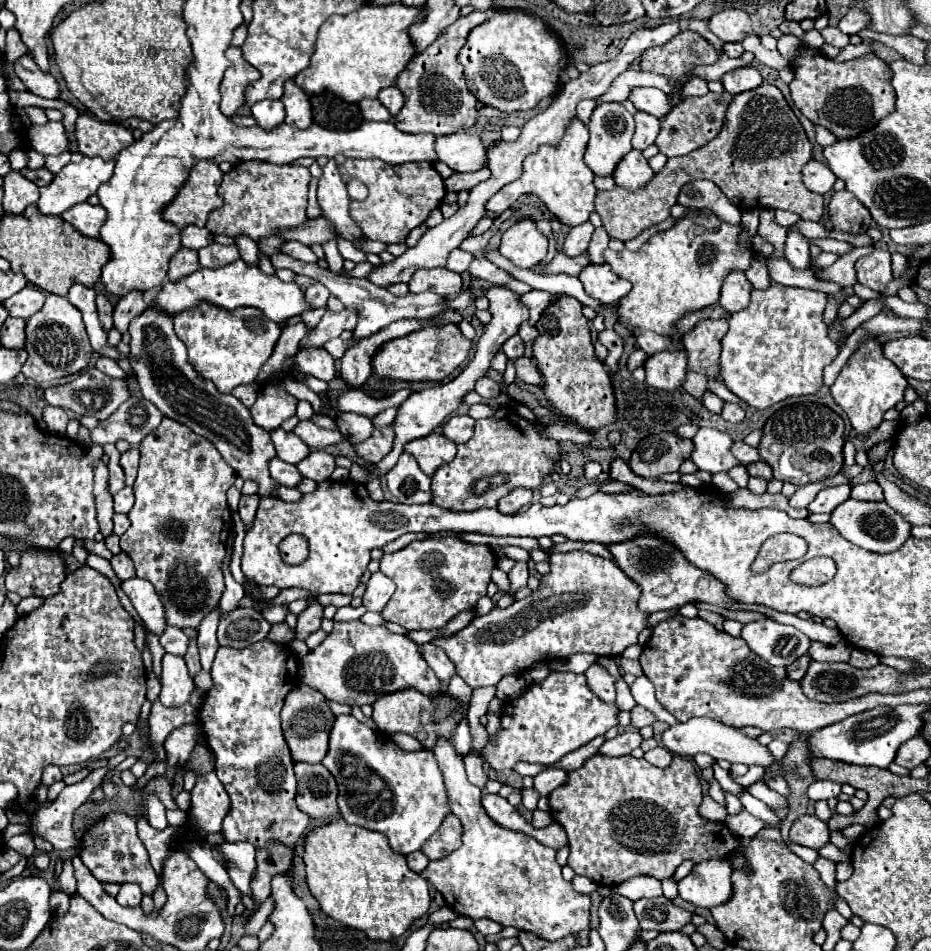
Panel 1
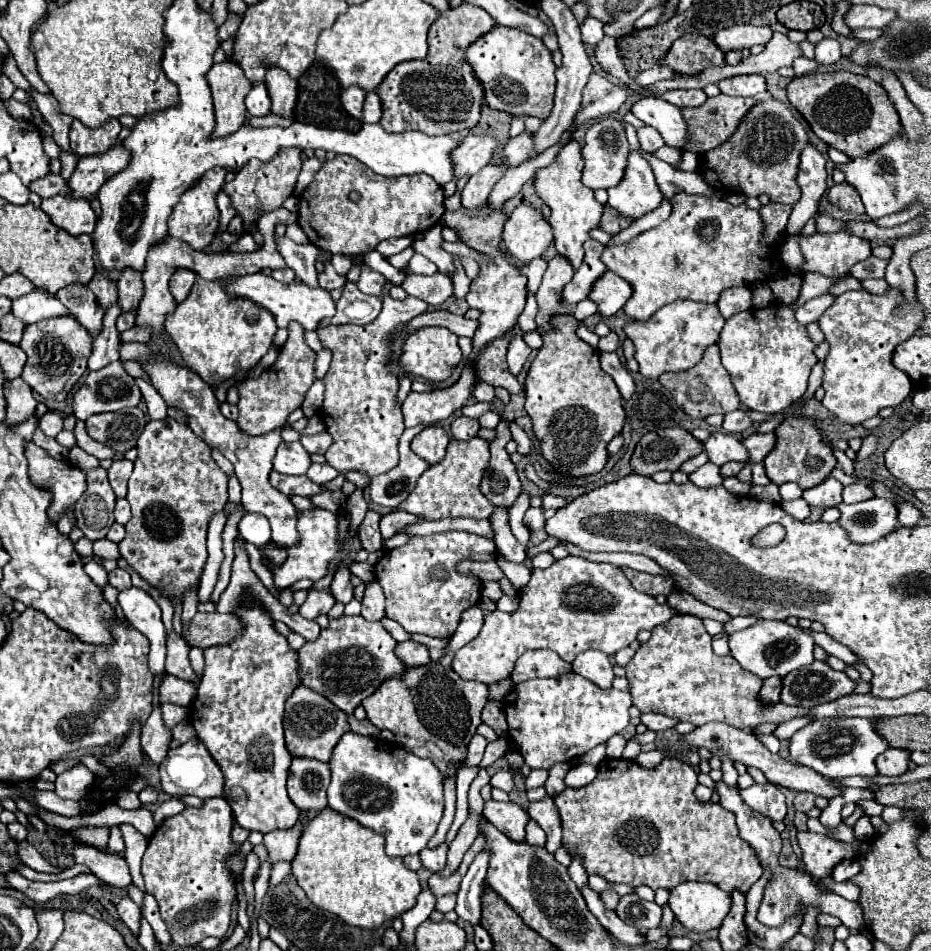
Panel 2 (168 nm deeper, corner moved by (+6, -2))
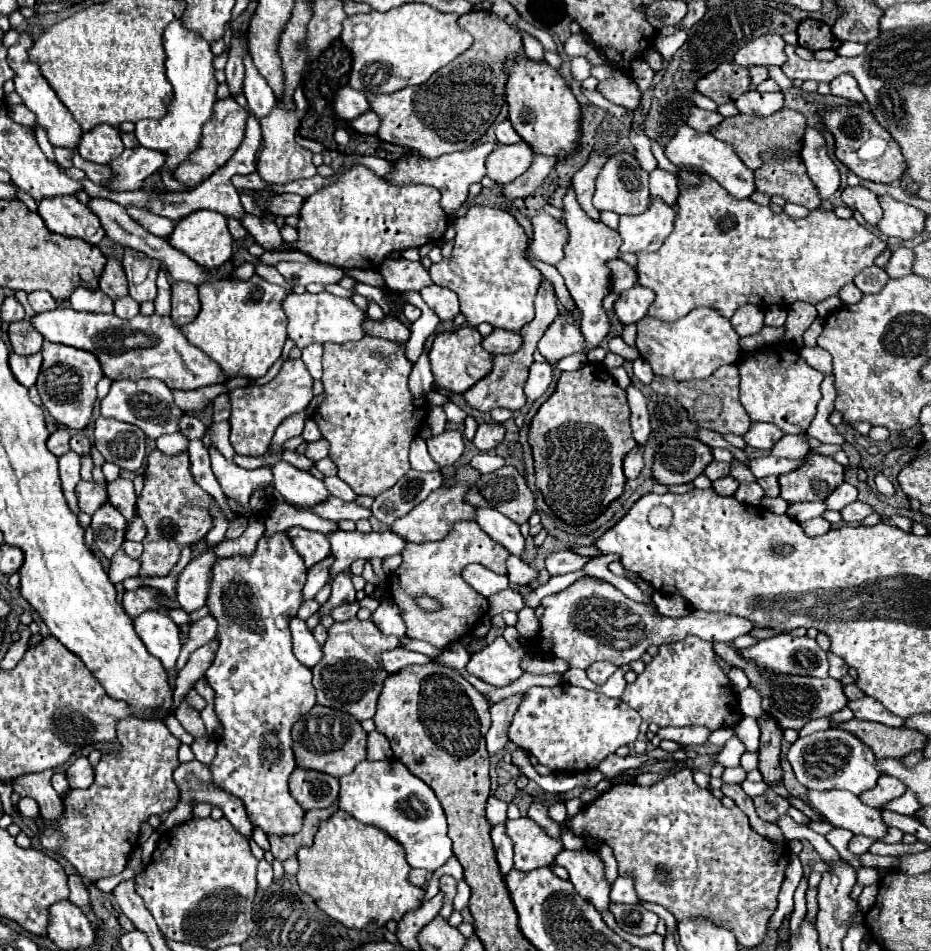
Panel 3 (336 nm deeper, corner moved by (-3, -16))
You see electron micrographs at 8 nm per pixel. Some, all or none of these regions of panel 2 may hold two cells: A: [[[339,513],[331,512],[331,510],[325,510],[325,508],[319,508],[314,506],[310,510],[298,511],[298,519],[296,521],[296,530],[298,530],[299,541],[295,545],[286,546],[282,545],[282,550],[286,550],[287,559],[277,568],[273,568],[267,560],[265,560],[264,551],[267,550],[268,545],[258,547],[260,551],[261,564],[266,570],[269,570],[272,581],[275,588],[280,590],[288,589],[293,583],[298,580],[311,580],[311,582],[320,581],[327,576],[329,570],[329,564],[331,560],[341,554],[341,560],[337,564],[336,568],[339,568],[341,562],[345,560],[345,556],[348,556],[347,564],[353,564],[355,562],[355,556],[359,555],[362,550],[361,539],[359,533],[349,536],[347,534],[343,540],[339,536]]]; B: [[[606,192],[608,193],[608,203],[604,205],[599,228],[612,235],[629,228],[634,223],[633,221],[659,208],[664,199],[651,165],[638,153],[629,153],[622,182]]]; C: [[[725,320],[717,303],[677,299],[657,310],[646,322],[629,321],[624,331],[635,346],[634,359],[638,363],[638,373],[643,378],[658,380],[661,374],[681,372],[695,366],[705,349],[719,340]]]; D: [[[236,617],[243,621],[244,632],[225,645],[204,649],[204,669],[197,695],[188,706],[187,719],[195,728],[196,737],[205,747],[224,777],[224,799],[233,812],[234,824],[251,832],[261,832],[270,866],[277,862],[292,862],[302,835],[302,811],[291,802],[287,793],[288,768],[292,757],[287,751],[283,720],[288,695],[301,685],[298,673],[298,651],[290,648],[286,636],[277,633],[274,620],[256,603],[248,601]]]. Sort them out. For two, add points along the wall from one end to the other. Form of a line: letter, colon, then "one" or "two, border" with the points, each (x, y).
A: one
B: two, border (608, 202), (619, 214), (626, 216), (632, 221)
C: one
D: two, border (300, 821), (290, 828), (272, 829), (263, 835)

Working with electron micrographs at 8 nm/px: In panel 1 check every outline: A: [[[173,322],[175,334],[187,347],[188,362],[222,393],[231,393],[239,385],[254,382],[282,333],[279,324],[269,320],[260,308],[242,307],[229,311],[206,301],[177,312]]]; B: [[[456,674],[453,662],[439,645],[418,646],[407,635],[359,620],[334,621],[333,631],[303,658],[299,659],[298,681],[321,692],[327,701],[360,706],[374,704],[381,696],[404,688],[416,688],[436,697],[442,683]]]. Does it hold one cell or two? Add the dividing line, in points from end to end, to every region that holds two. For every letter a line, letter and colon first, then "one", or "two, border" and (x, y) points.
A: one
B: two, border (420, 646), (421, 658), (441, 683)

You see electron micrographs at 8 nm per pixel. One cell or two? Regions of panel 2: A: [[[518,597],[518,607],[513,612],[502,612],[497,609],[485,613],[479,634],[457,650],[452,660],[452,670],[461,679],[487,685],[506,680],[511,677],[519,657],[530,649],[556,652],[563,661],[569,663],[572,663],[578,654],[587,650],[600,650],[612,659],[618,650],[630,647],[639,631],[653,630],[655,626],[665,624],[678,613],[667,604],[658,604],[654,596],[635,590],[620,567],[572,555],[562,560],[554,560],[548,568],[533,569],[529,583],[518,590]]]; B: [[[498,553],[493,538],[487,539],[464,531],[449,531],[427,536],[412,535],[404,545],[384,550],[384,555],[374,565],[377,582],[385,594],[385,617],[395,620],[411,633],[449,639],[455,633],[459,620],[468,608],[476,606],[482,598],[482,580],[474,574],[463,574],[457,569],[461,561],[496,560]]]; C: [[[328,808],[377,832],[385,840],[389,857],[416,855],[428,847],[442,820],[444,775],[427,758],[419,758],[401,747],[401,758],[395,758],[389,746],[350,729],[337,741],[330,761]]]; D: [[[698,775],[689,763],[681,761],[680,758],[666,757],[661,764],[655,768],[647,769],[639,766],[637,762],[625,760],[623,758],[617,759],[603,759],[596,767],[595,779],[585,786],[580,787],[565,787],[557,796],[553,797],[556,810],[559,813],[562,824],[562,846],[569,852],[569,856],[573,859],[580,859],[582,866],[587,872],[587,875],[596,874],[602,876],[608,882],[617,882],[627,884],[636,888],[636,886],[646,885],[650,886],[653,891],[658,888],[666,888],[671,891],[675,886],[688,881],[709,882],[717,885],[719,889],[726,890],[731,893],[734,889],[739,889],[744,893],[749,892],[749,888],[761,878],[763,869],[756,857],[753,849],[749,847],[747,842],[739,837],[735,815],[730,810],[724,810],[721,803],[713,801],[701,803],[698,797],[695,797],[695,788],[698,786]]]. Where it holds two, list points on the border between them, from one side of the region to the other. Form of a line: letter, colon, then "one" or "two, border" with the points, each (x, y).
A: one
B: one
C: one
D: one

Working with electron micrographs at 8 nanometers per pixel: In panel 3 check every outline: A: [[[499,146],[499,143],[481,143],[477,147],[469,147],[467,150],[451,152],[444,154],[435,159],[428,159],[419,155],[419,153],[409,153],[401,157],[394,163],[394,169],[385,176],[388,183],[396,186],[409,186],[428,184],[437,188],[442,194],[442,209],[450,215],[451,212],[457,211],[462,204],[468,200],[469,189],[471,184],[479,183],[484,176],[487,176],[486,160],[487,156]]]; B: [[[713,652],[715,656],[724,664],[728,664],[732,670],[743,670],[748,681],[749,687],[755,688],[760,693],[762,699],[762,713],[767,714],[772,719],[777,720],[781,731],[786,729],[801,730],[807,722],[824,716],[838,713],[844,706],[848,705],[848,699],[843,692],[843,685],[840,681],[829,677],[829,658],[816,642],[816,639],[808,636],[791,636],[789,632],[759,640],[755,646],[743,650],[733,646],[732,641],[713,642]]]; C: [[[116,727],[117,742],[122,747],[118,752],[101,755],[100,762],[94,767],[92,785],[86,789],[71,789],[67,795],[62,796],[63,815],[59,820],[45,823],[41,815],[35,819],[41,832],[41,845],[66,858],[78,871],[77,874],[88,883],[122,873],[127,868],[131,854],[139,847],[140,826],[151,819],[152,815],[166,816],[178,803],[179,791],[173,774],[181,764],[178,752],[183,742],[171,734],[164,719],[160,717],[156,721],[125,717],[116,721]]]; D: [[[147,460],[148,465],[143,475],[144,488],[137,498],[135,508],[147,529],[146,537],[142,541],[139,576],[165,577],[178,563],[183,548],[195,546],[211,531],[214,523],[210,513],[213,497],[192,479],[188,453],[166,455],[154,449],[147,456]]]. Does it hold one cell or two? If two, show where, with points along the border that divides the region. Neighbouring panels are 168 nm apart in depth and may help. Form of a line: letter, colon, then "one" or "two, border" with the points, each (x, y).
A: one
B: two, border (742, 650), (740, 653), (746, 659), (751, 659), (767, 670), (828, 677)
C: one
D: one

